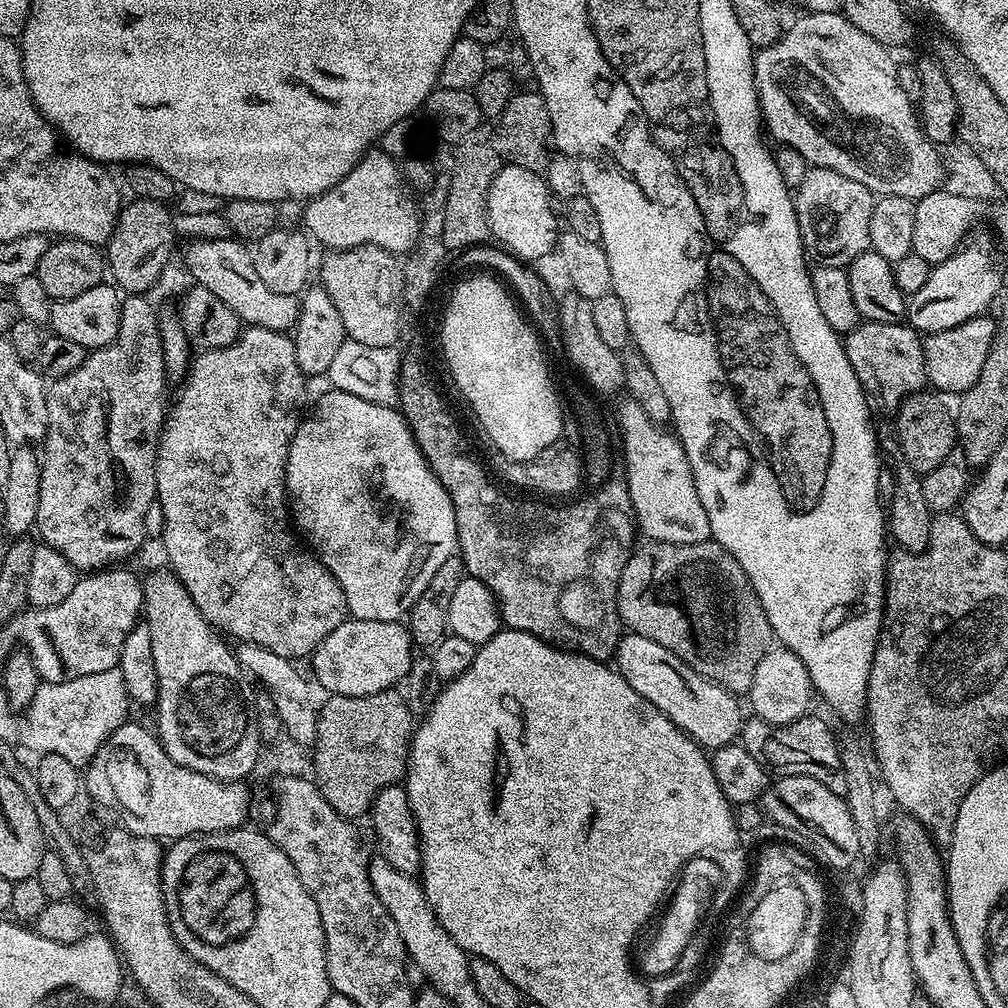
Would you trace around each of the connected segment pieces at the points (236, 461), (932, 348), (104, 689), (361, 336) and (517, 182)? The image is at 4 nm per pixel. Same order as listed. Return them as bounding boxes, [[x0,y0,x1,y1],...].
[[156,326,350,661],[924,314,996,394],[20,667,130,769],[318,244,404,347],[488,164,558,262]]

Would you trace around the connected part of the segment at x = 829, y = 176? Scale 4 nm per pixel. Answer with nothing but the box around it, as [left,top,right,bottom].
[794,167,874,269]

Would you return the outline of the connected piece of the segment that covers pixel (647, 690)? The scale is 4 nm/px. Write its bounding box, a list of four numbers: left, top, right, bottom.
[614,632,742,750]

